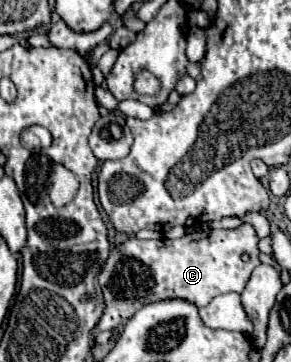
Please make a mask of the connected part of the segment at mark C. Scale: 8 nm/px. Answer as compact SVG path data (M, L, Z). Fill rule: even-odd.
M243 223L237 229L211 229L211 235L205 233L187 233L181 239L157 239L157 241L141 241L137 237L131 237L129 241L117 245L111 253L109 259L105 261L101 273L99 273L99 285L103 291L105 299L105 311L99 319L99 323L93 329L93 337L99 335L105 329L115 329L127 319L135 315L143 305L155 303L155 301L167 301L167 299L185 299L197 307L207 305L215 295L221 293L241 293L249 281L251 271L259 265L259 249L257 249L257 235L255 229L247 223ZM241 253L249 253L251 261L245 263L241 261Z

